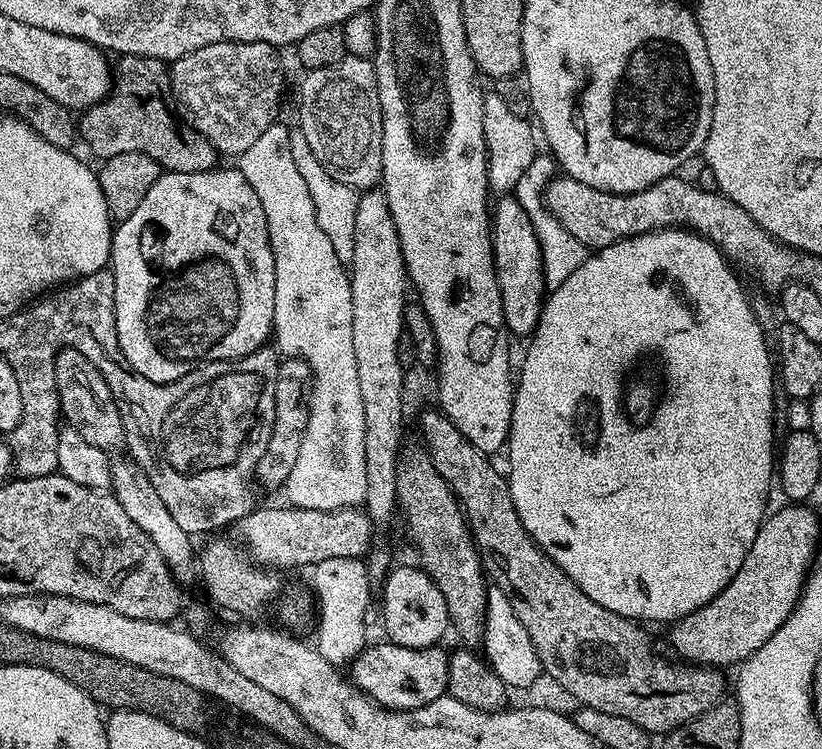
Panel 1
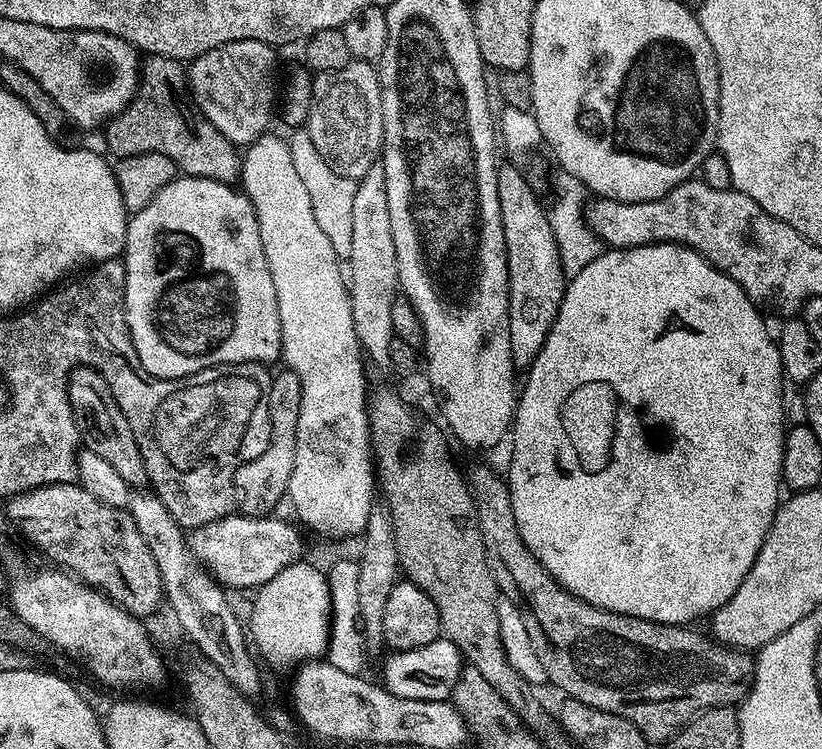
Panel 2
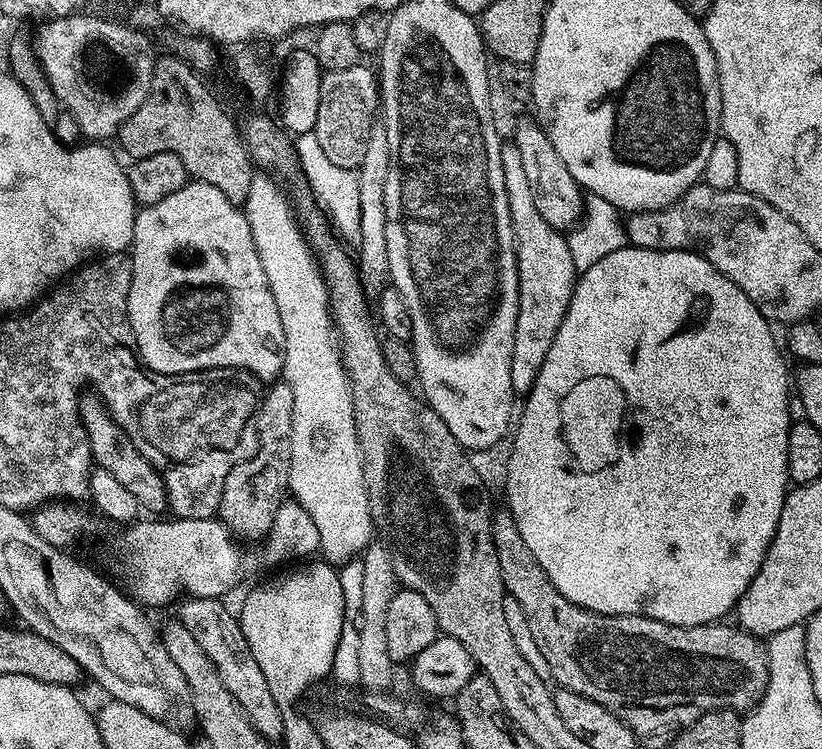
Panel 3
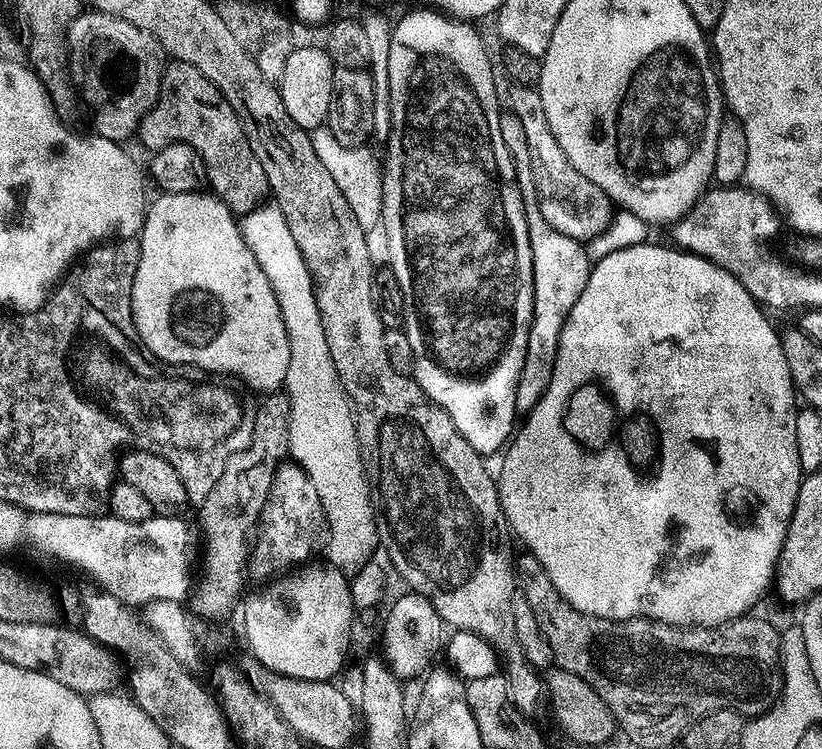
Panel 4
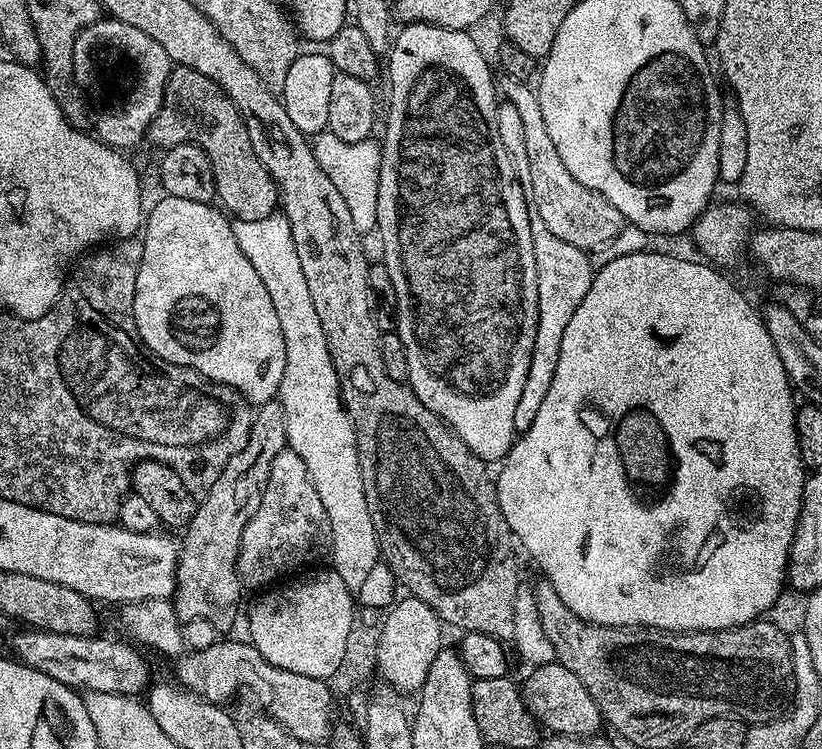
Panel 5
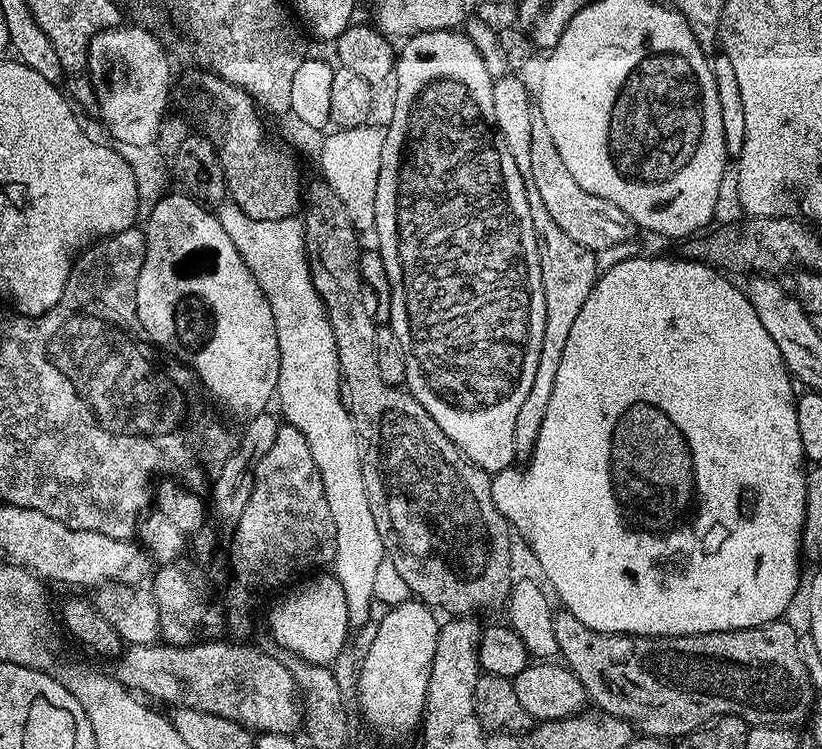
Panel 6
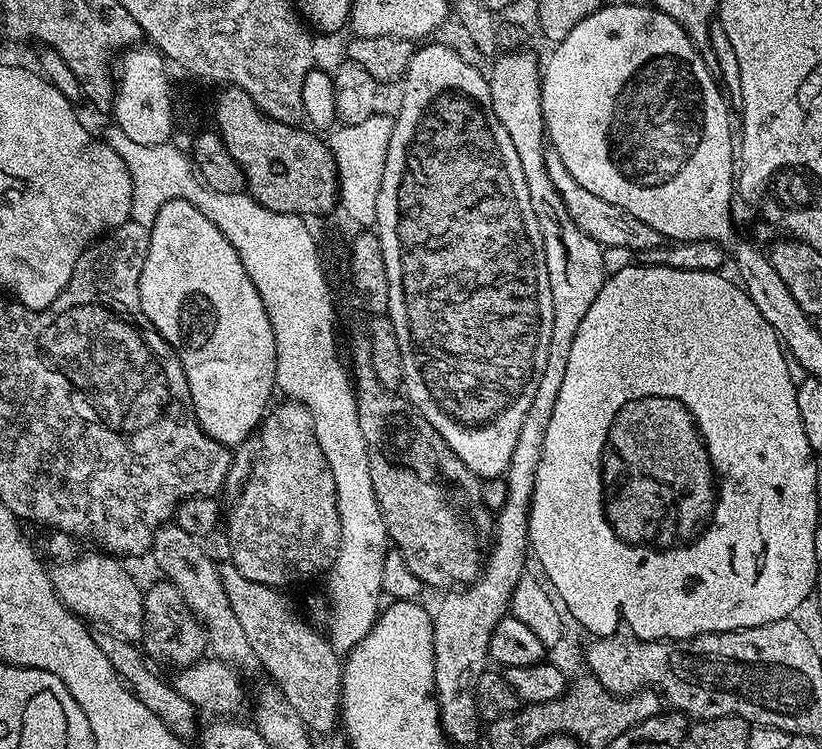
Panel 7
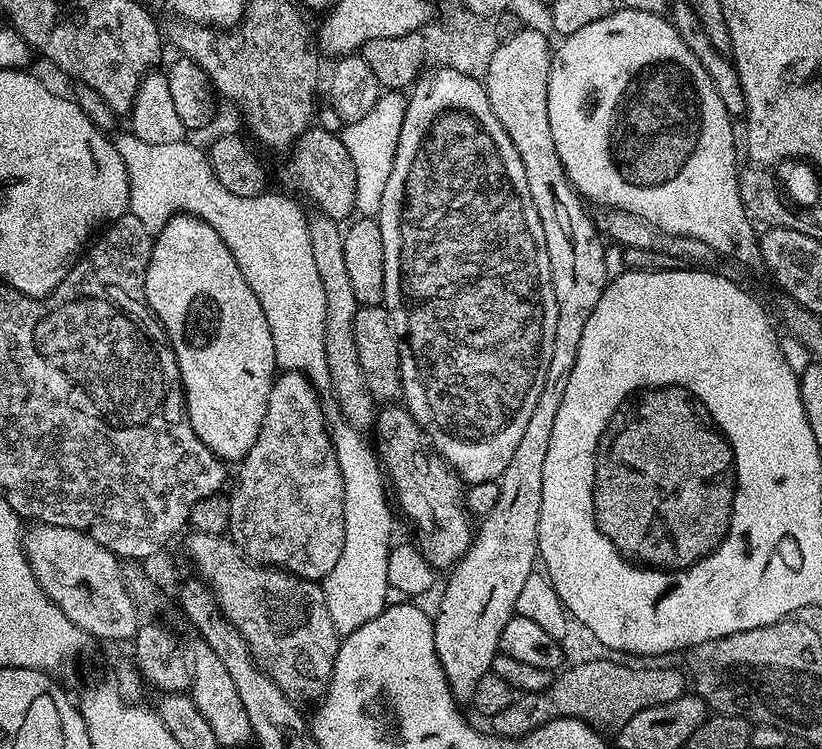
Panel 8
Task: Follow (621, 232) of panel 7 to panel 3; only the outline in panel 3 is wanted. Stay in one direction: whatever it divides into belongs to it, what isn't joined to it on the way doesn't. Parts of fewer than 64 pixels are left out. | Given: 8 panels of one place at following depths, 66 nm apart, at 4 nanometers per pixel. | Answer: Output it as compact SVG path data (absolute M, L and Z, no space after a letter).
M535 121L522 122L516 128L513 141L519 147L522 167L525 168L526 178L529 179L534 193L534 206L538 214L549 222L552 228L569 229L577 223L584 214L586 200L580 185L566 168L566 164L558 155L549 136Z

